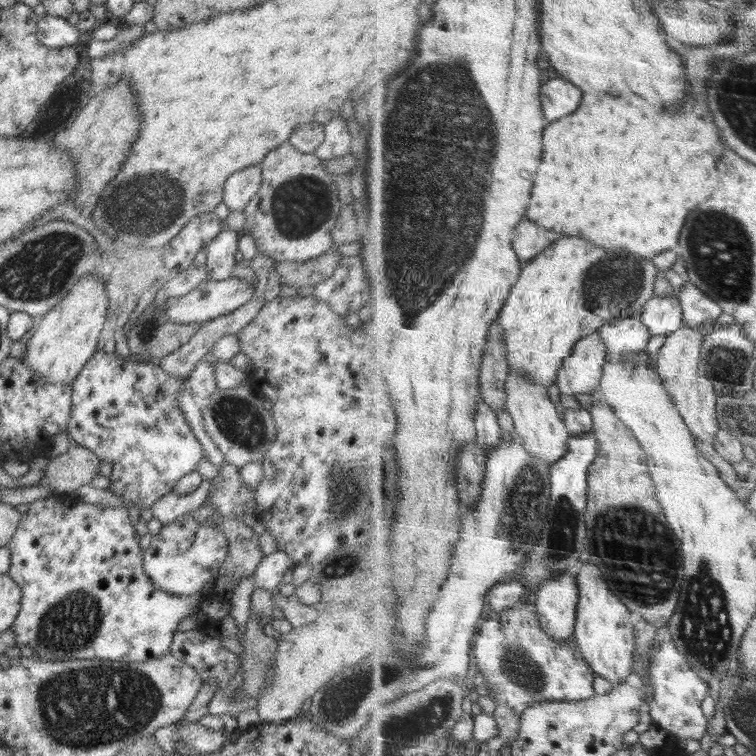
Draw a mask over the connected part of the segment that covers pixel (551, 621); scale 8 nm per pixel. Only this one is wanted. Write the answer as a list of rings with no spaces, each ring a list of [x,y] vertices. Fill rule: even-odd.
[[[577,571],[558,574],[540,586],[537,593],[540,623],[556,640],[570,640],[577,634],[580,582]]]

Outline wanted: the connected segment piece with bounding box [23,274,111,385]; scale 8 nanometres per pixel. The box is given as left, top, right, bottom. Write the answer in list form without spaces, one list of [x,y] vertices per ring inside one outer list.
[[[86,274],[78,281],[74,289],[64,296],[50,312],[36,319],[36,331],[26,343],[24,362],[46,384],[73,384],[78,374],[82,372],[82,368],[86,366],[86,362],[97,352],[96,346],[100,340],[100,332],[109,316],[111,299],[108,291],[105,290],[106,285],[101,284],[102,280],[98,280],[94,274]]]

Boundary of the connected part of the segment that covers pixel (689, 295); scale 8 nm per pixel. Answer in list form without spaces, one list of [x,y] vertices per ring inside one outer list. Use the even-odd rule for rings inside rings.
[[[688,282],[687,286],[677,294],[684,307],[684,320],[686,326],[697,328],[708,322],[718,320],[722,316],[724,309],[720,303],[708,297],[694,283]]]

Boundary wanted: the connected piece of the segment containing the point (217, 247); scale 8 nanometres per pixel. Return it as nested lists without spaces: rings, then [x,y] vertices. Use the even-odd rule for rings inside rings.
[[[224,225],[222,232],[205,246],[207,251],[208,278],[210,281],[226,280],[232,277],[238,252],[237,232]]]

